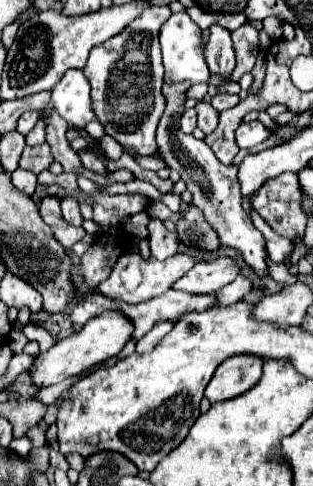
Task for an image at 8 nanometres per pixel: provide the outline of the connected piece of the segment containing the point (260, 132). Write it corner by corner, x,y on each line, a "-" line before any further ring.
252,121
252,123
242,123
238,129
236,129
236,143
242,147
242,149
250,149
258,143
262,143
264,139
268,139
270,131
260,123
260,121

